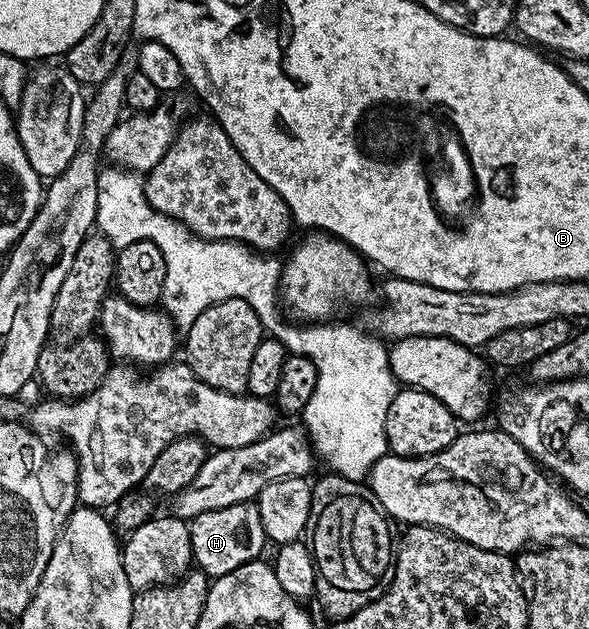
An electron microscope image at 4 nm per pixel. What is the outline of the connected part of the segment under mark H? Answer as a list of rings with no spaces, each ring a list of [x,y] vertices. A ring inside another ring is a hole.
[[[256,501],[234,503],[230,507],[218,507],[216,511],[202,511],[202,515],[191,518],[188,530],[192,560],[199,572],[210,579],[230,575],[230,571],[238,571],[238,567],[257,560],[266,546],[260,506]]]

